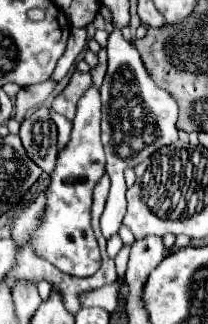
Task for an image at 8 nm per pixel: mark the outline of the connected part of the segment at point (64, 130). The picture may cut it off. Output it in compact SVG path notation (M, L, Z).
M50 112L50 116L52 116L52 120L54 120L54 122L56 122L56 126L58 126L58 148L62 150L62 146L66 146L68 138L70 138L72 122L70 122L70 120L66 120L64 116L56 114L56 112Z

